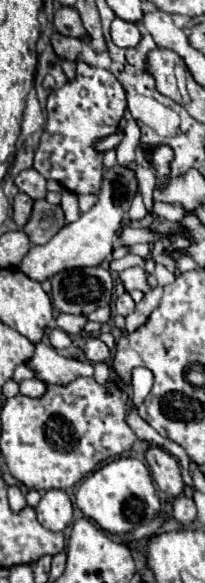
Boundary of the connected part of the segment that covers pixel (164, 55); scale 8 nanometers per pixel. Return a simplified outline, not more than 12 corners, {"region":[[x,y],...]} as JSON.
{"region":[[156,47],[148,53],[148,73],[156,91],[182,103],[174,65],[184,67],[180,55]]}

